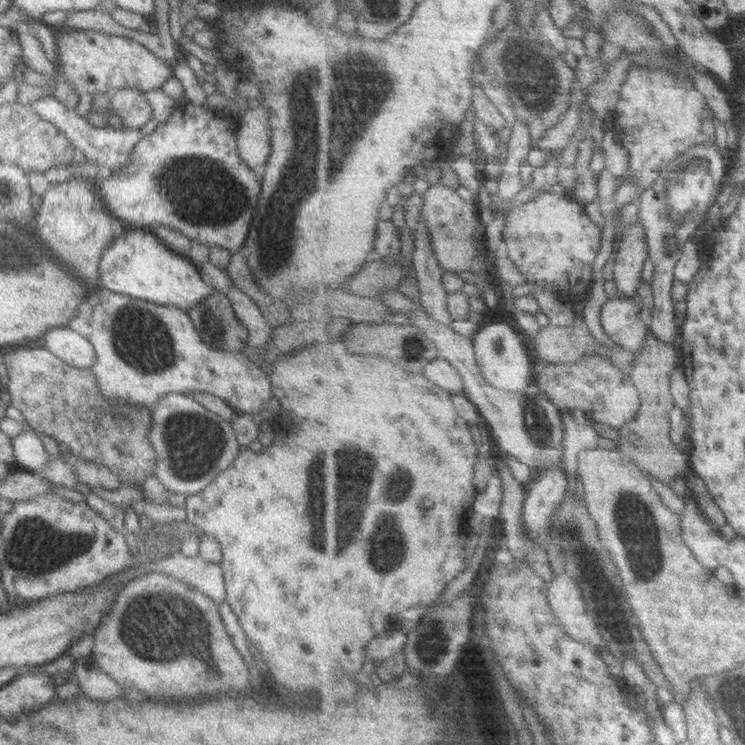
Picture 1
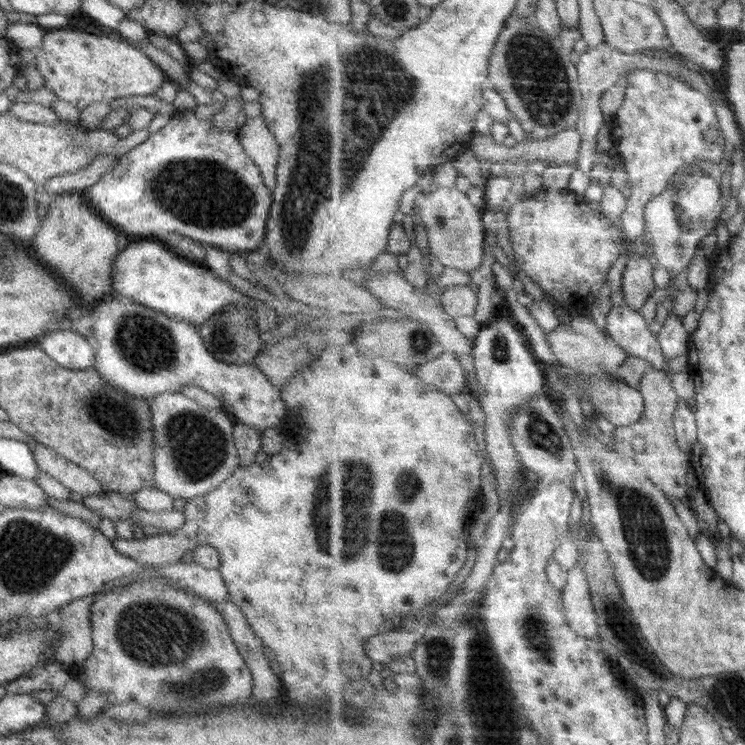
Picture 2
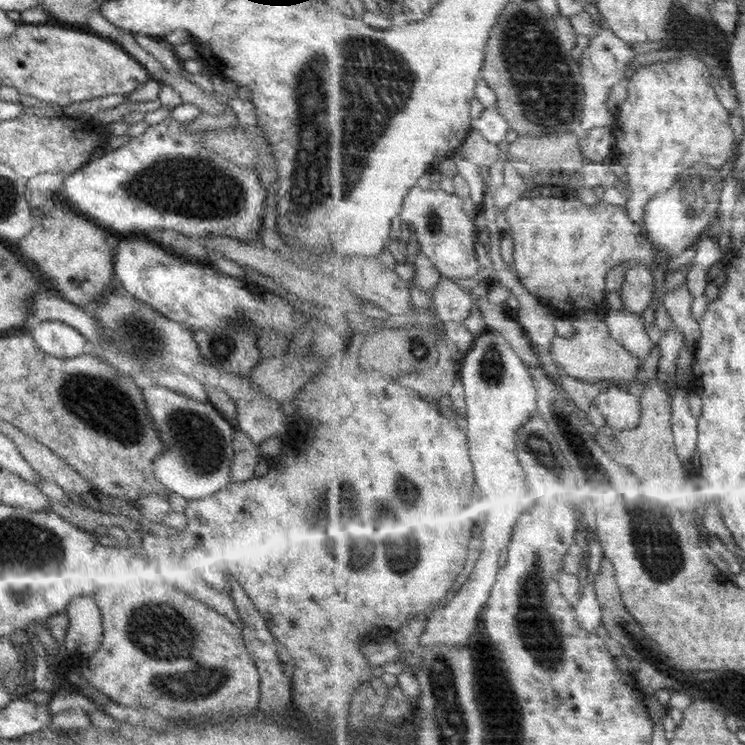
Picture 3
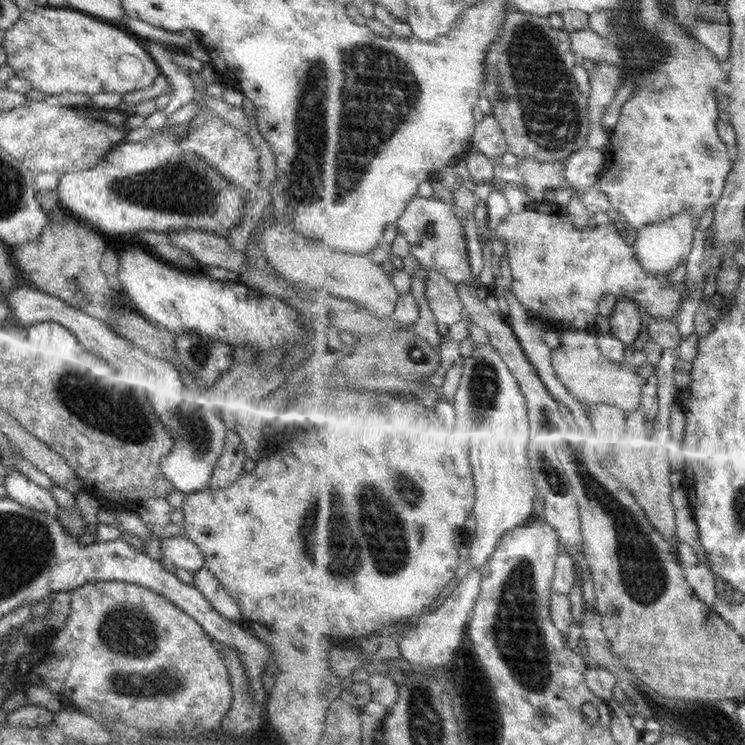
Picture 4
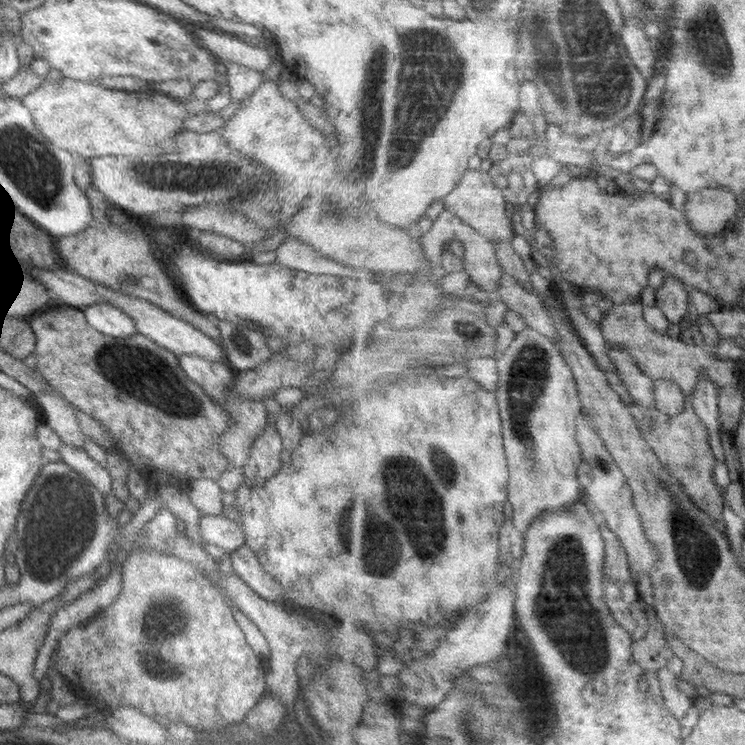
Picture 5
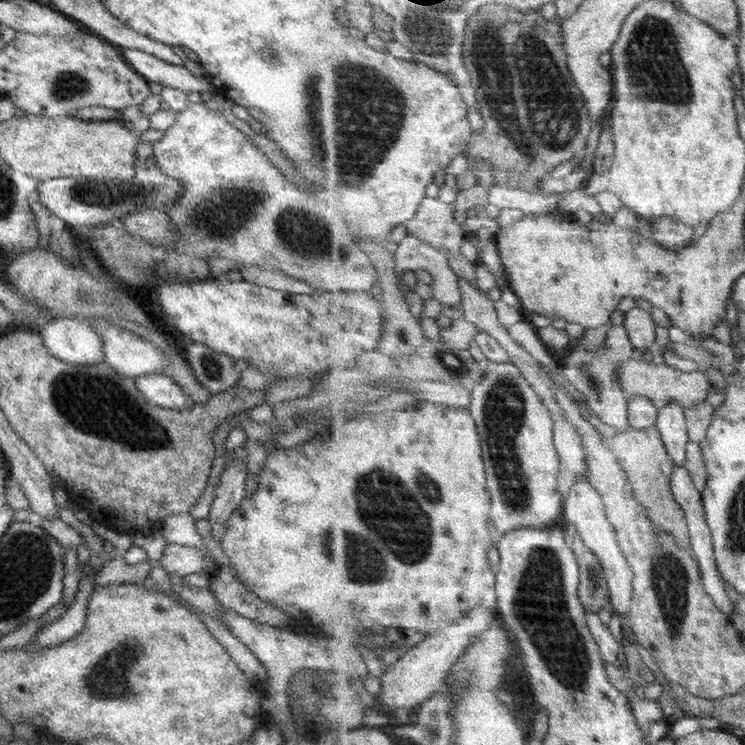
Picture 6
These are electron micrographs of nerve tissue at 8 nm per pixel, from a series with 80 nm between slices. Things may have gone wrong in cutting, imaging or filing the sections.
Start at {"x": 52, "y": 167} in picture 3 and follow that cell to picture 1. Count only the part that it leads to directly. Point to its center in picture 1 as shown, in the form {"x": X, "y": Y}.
{"x": 18, "y": 136}

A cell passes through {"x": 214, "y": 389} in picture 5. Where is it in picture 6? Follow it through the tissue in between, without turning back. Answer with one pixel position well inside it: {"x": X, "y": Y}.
{"x": 159, "y": 390}

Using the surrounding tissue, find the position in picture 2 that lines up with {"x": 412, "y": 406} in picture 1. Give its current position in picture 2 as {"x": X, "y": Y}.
{"x": 415, "y": 407}

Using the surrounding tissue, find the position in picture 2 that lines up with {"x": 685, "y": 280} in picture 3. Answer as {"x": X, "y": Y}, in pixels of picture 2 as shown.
{"x": 684, "y": 287}

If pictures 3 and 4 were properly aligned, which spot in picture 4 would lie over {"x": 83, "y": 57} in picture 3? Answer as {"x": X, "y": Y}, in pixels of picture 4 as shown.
{"x": 102, "y": 46}

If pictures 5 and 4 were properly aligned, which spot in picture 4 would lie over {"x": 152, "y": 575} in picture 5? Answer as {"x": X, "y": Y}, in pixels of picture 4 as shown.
{"x": 107, "y": 597}

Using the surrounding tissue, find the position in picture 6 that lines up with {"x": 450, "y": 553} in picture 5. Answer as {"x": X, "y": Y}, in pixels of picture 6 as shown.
{"x": 434, "y": 560}

